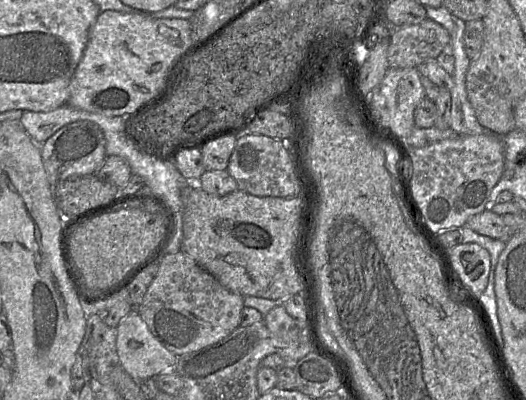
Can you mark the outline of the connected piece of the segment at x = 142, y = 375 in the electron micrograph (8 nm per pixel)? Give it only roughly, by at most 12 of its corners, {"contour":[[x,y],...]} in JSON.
{"contour":[[136,309],[119,322],[120,364],[135,381],[176,372],[178,356]]}

